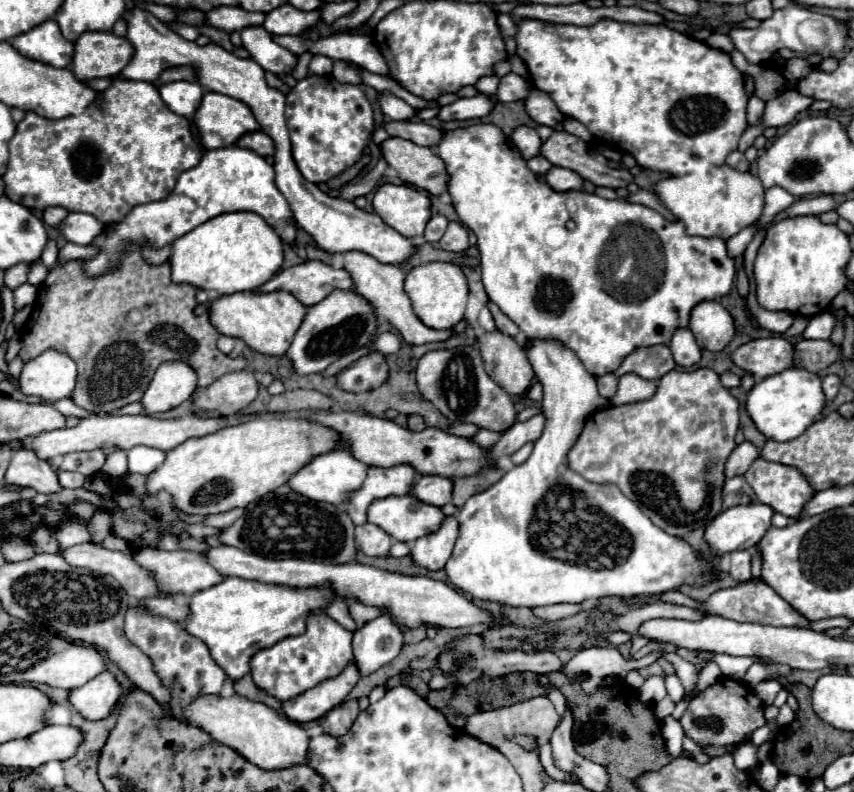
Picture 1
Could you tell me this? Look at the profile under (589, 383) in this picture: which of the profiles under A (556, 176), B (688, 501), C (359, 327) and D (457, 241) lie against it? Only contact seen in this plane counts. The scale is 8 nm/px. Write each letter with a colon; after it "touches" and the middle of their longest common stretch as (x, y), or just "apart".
A: apart
B: touches (614, 483)
C: apart
D: apart

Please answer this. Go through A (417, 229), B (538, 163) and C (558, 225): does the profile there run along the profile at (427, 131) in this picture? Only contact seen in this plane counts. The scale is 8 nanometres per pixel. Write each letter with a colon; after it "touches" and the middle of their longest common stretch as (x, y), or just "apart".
A: apart
B: apart
C: touches (439, 140)

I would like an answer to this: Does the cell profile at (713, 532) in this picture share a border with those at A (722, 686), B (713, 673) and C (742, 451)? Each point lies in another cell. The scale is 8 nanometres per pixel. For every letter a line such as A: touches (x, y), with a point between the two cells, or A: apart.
A: apart
B: apart
C: apart

